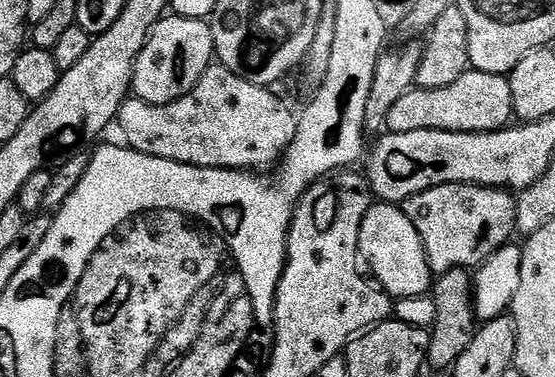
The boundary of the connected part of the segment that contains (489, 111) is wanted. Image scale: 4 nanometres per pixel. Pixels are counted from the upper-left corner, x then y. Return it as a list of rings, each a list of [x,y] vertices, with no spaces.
[[[469,69],[454,84],[446,88],[406,92],[390,108],[387,129],[394,134],[418,132],[419,130],[445,130],[446,132],[470,132],[481,134],[491,130],[505,129],[513,121],[510,84],[503,74],[491,74]]]

